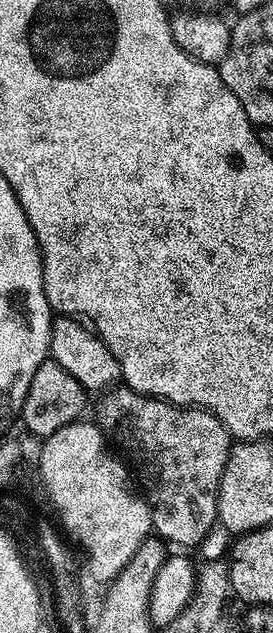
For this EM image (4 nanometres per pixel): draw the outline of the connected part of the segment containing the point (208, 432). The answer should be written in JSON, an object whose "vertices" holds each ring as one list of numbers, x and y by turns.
{"vertices":[[126,386,102,400,97,423,133,468,135,463,134,471,137,476,139,471,145,499,152,507,154,535,168,545,180,544,183,547,180,549,191,550,187,548,201,543,210,534,211,527,216,527,219,483,231,452,231,433,212,412,204,412,202,408,178,408,165,400,142,396]]}

